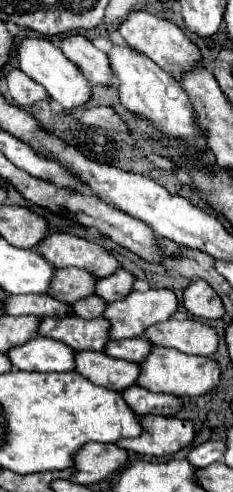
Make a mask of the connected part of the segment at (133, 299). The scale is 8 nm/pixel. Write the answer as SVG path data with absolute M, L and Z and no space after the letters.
M171 289L133 291L123 301L107 303L103 313L111 323L111 339L143 337L147 327L163 323L177 313L177 297Z

